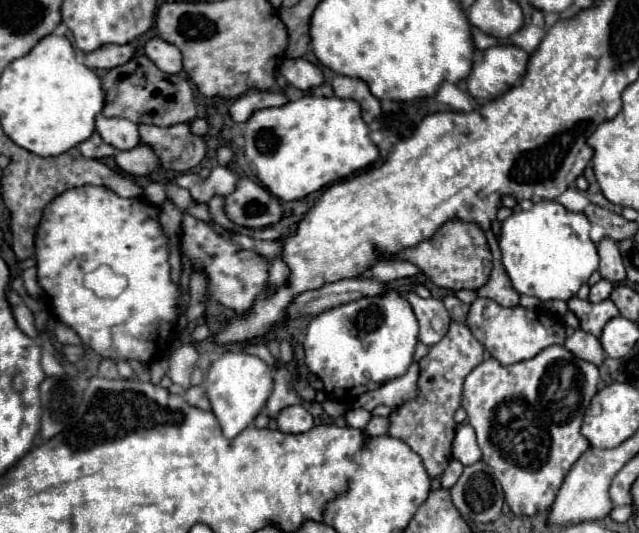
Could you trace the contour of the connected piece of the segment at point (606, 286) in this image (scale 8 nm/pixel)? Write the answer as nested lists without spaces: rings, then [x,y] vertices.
[[[601,279],[599,283],[595,283],[595,285],[591,287],[587,301],[591,301],[591,303],[599,303],[599,301],[607,299],[607,297],[611,295],[611,291],[613,291],[613,283],[611,283],[611,281]]]

